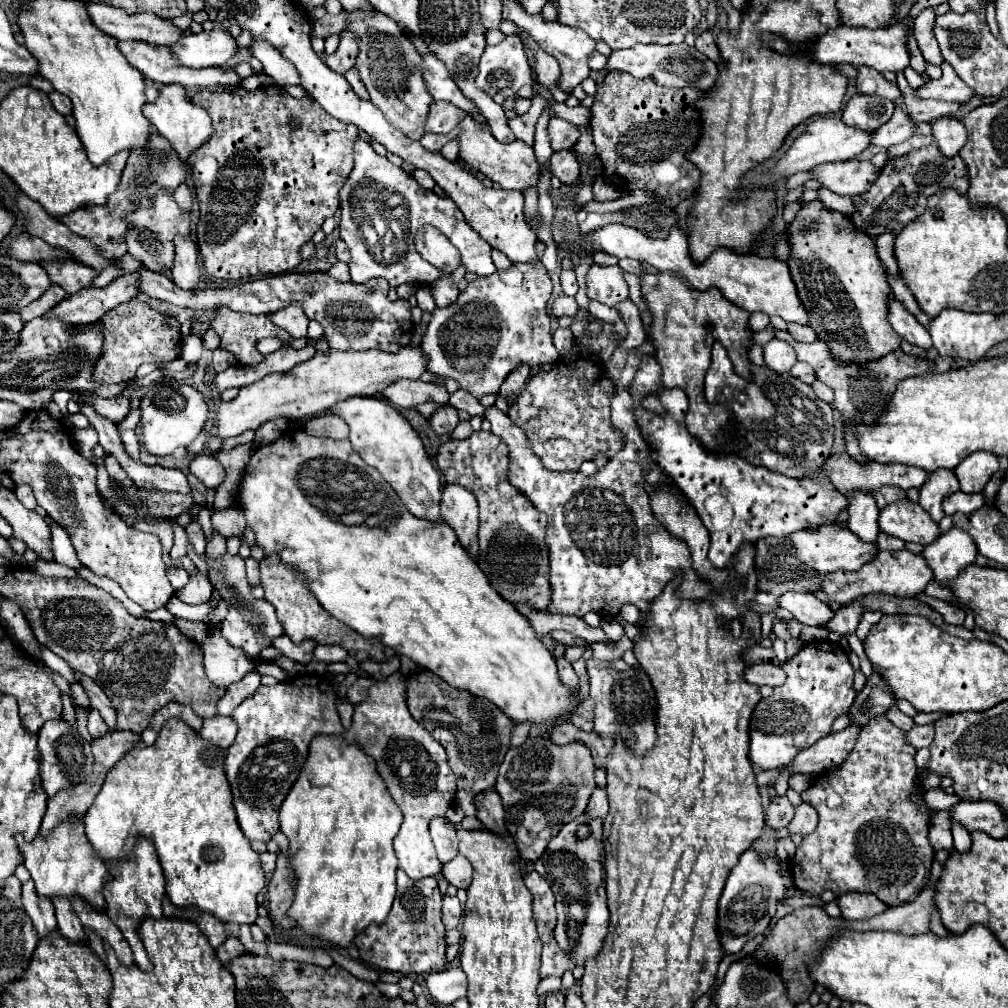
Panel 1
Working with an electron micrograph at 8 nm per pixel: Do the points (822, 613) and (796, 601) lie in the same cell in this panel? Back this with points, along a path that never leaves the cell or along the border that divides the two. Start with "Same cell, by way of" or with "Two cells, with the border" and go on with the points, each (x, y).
Same cell, by way of (808, 606)

